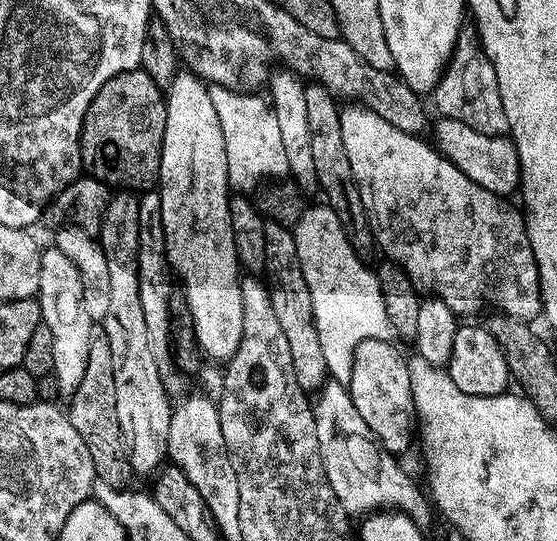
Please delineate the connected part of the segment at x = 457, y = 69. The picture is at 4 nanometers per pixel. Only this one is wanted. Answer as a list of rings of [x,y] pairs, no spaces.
[[[468,25],[461,27],[448,66],[445,67],[439,82],[433,88],[434,103],[439,111],[437,114],[443,118],[462,120],[464,125],[479,132],[496,133],[505,130],[508,122],[492,60],[475,41],[476,35],[473,28]]]

